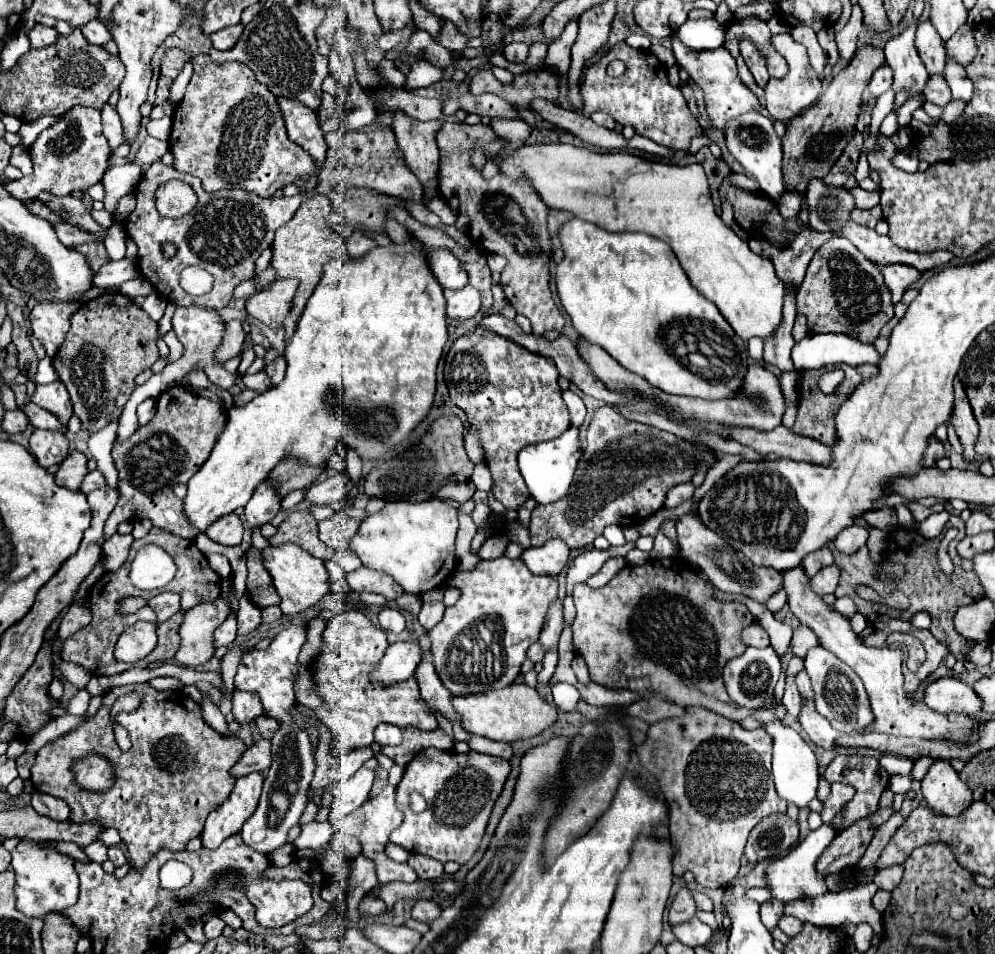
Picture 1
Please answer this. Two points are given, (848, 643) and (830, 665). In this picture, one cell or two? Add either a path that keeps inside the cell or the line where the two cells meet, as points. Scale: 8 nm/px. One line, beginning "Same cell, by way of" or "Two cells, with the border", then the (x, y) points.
Two cells, with the border (819, 644), (823, 648), (830, 650), (833, 654), (836, 654), (845, 664), (853, 668), (863, 681), (871, 703), (873, 721), (857, 733)

